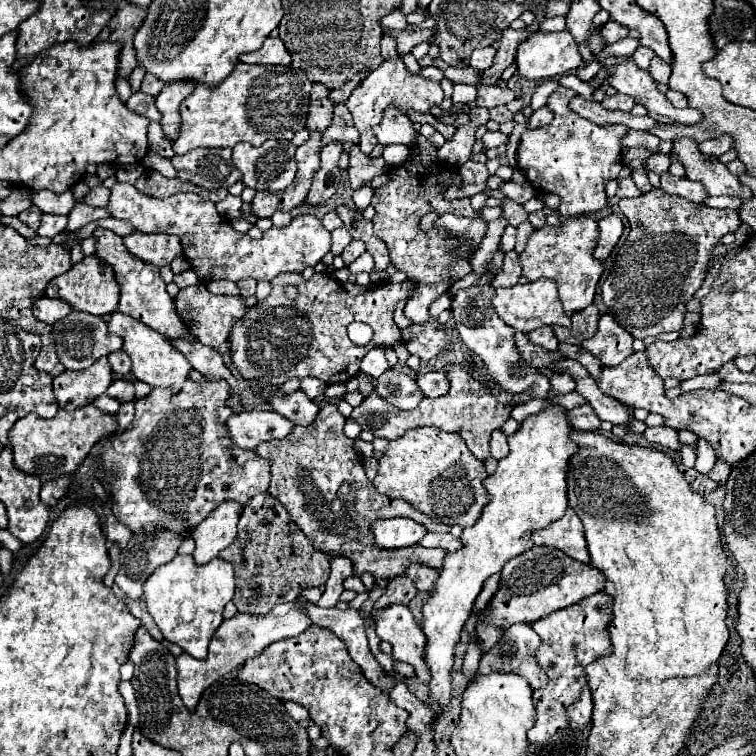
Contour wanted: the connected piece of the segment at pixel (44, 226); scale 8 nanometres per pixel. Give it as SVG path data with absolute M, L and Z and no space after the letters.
M44 213L40 227L38 227L38 235L42 237L56 237L58 233L62 233L66 229L66 215L52 215L52 213Z

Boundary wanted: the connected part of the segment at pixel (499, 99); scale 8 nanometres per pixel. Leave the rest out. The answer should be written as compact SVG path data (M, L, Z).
M478 85L478 97L476 103L480 107L498 107L498 105L506 105L508 101L512 101L516 95L510 89L500 89L496 85Z

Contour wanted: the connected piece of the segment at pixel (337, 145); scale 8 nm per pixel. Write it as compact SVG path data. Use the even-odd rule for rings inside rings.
M330 141L322 153L320 153L320 169L312 179L312 187L310 193L306 197L306 203L322 203L326 199L330 199L336 193L338 181L340 181L340 169L338 169L338 161L342 155L342 141Z

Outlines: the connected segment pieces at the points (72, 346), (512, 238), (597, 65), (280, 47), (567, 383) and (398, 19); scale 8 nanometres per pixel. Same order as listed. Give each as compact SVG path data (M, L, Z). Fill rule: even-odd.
M72 311L62 321L56 321L52 325L52 339L56 343L56 355L58 355L60 363L66 369L74 369L74 371L86 369L94 361L98 361L100 357L110 355L116 349L122 349L122 339L108 331L106 321L102 317L96 317L96 315L90 315L90 313L82 313L82 311Z
M506 227L504 235L502 235L500 249L502 251L510 251L510 249L514 249L514 245L516 245L516 229L514 227Z
M594 57L594 59L592 59L592 61L588 63L588 65L584 65L584 67L580 67L576 75L578 75L578 77L580 77L582 81L586 81L586 79L590 79L590 77L594 77L594 75L596 75L596 73L598 73L600 69L602 69L602 61L600 61L598 57Z
M268 37L262 45L262 49L242 55L242 63L258 63L258 65L290 65L290 53L286 51L284 43L280 39Z
M554 373L554 375L550 377L550 385L552 385L552 391L550 391L548 397L574 391L574 379L572 379L570 375L566 375L566 373Z
M393 11L386 17L383 17L380 23L384 29L396 30L405 29L408 25L406 16L402 11Z

